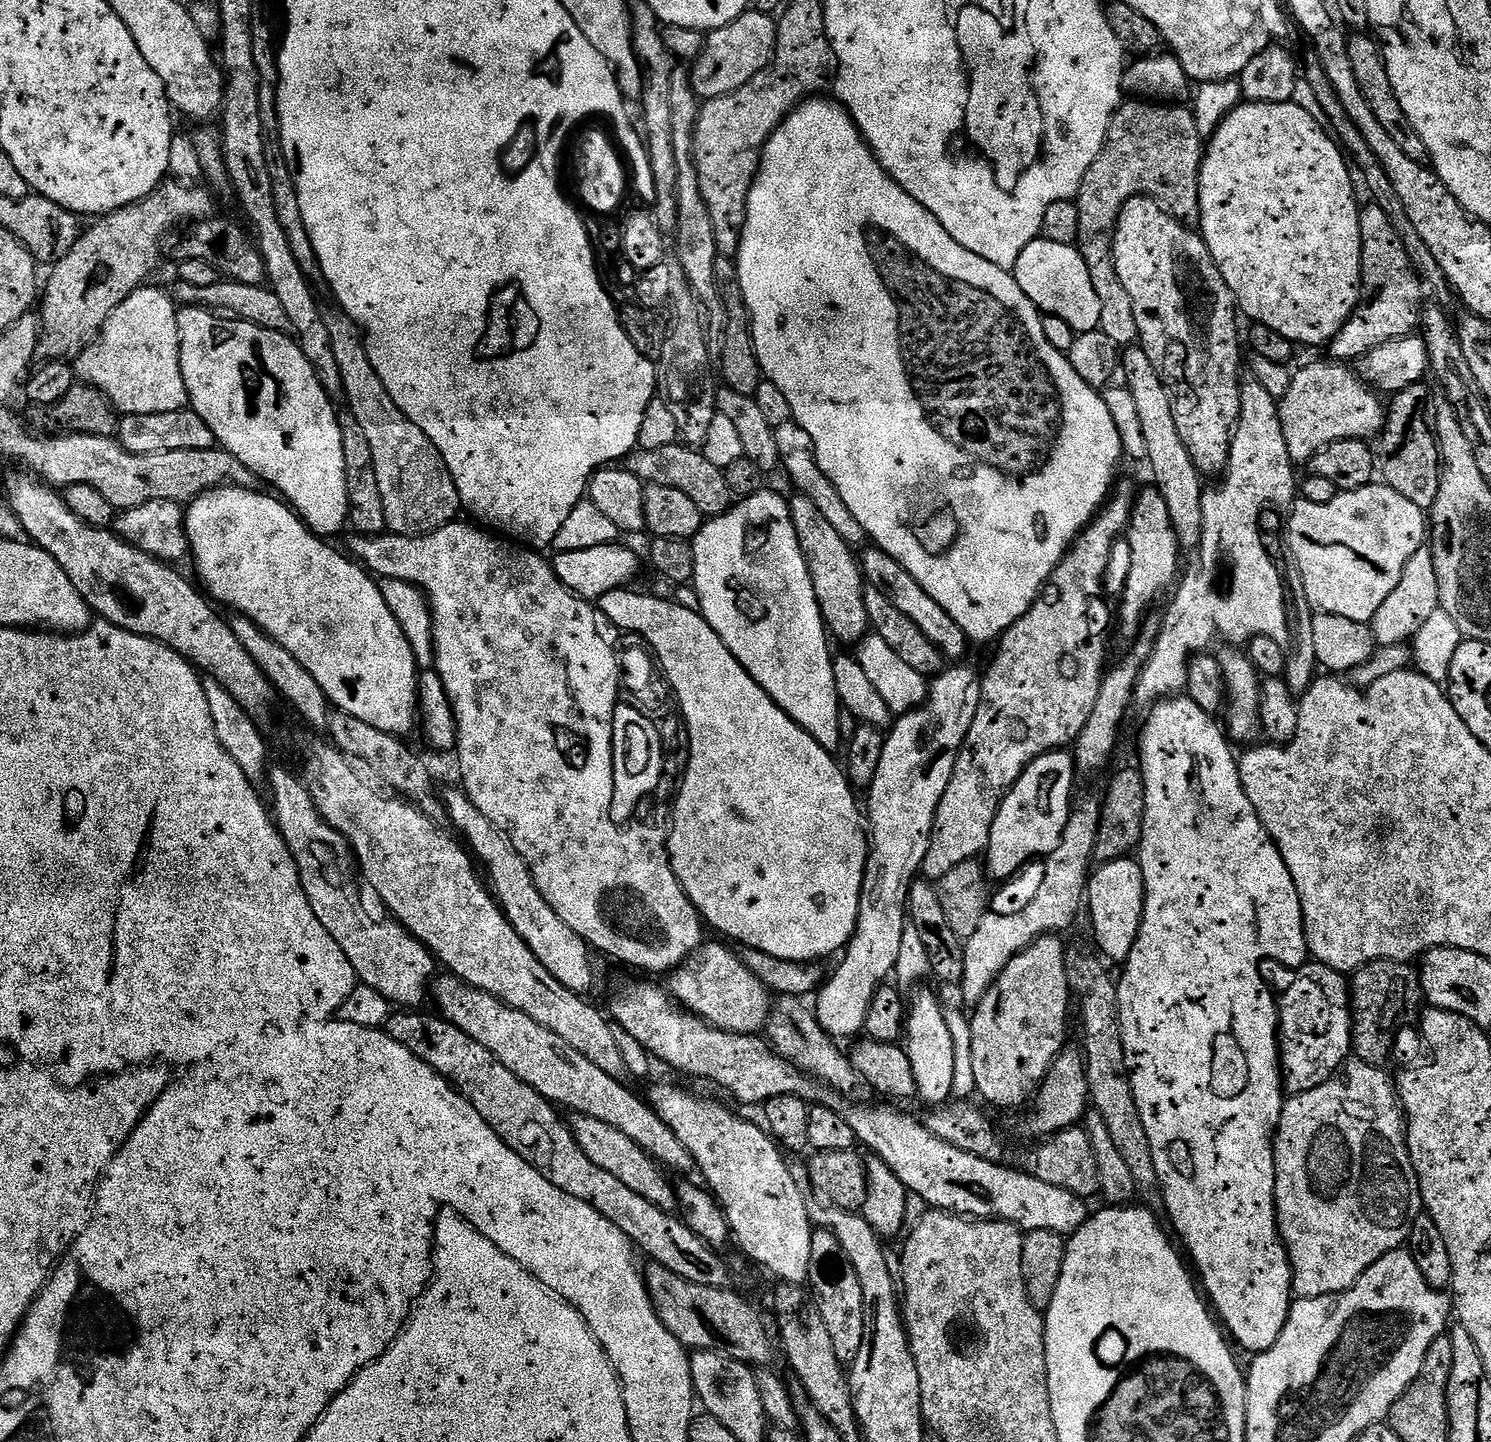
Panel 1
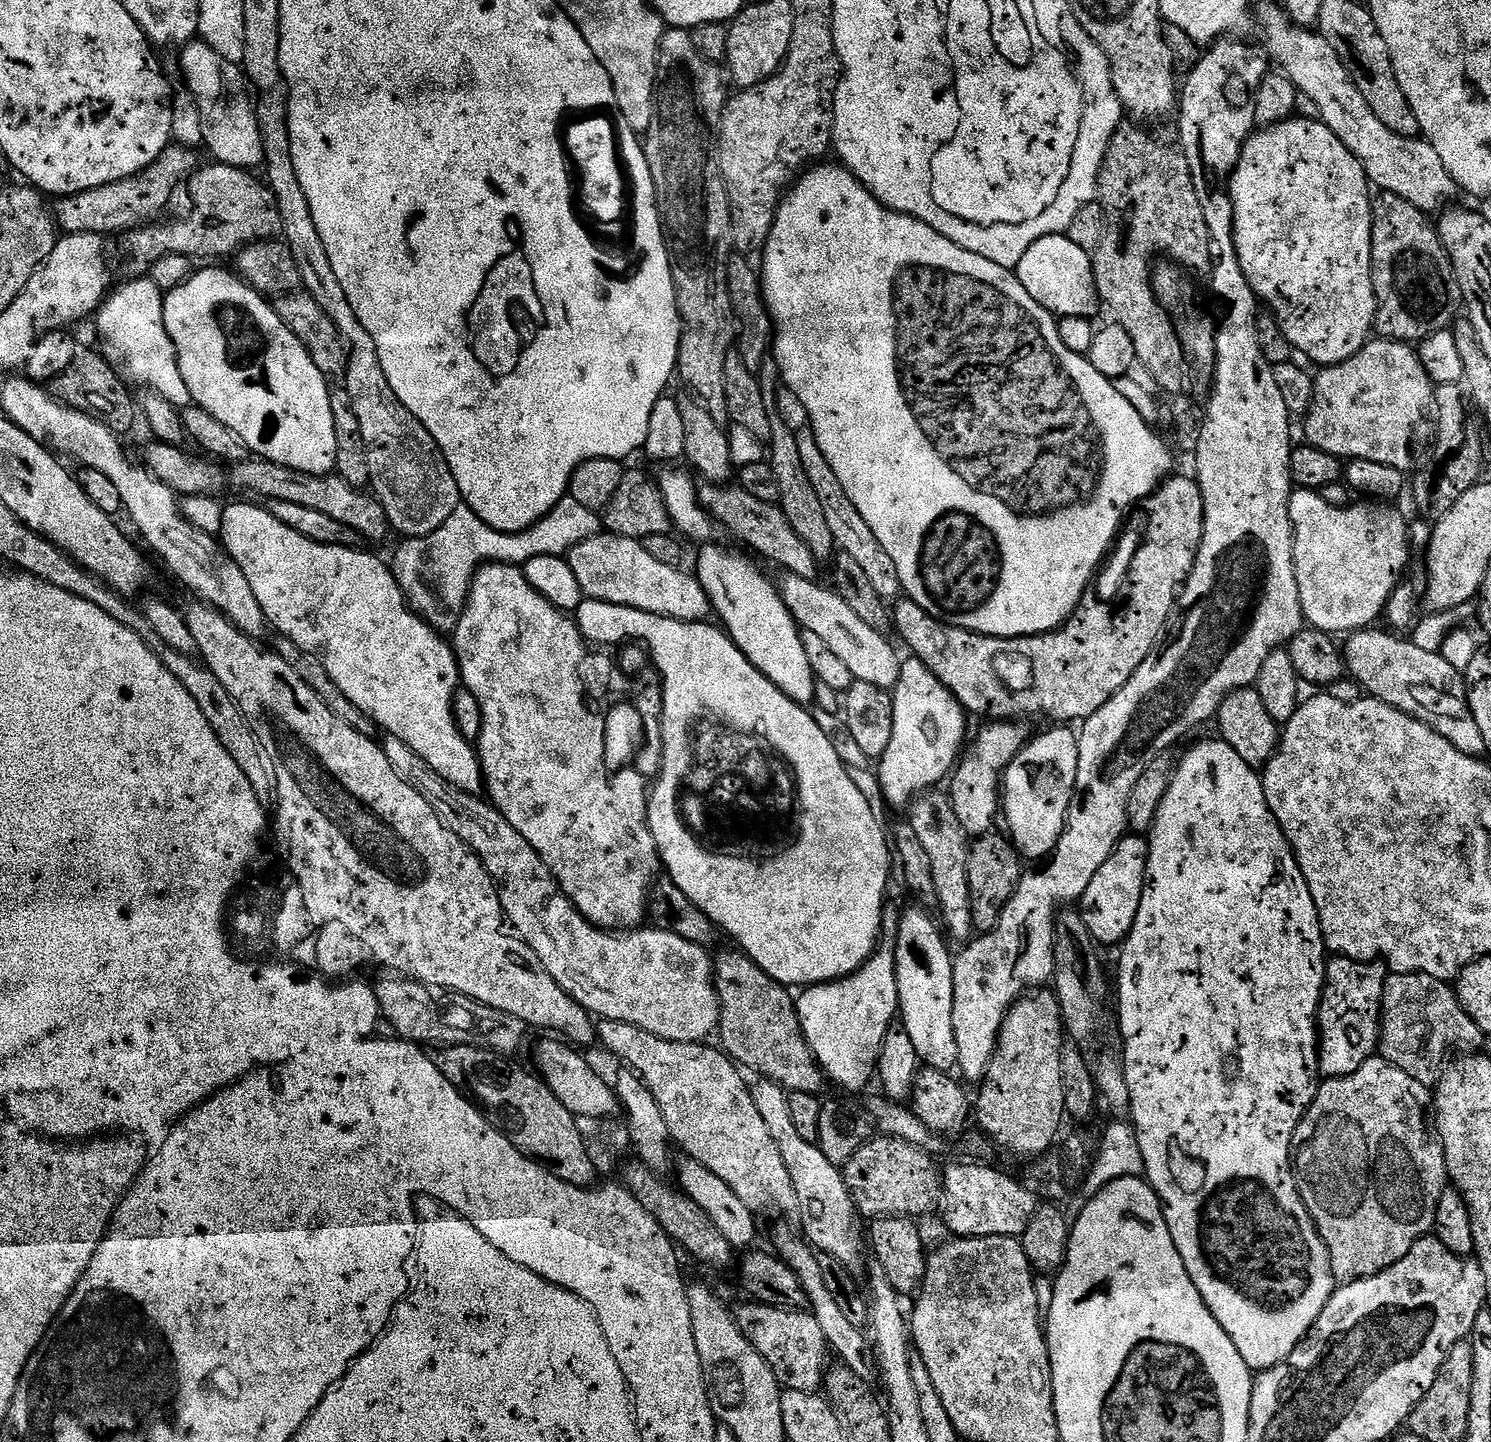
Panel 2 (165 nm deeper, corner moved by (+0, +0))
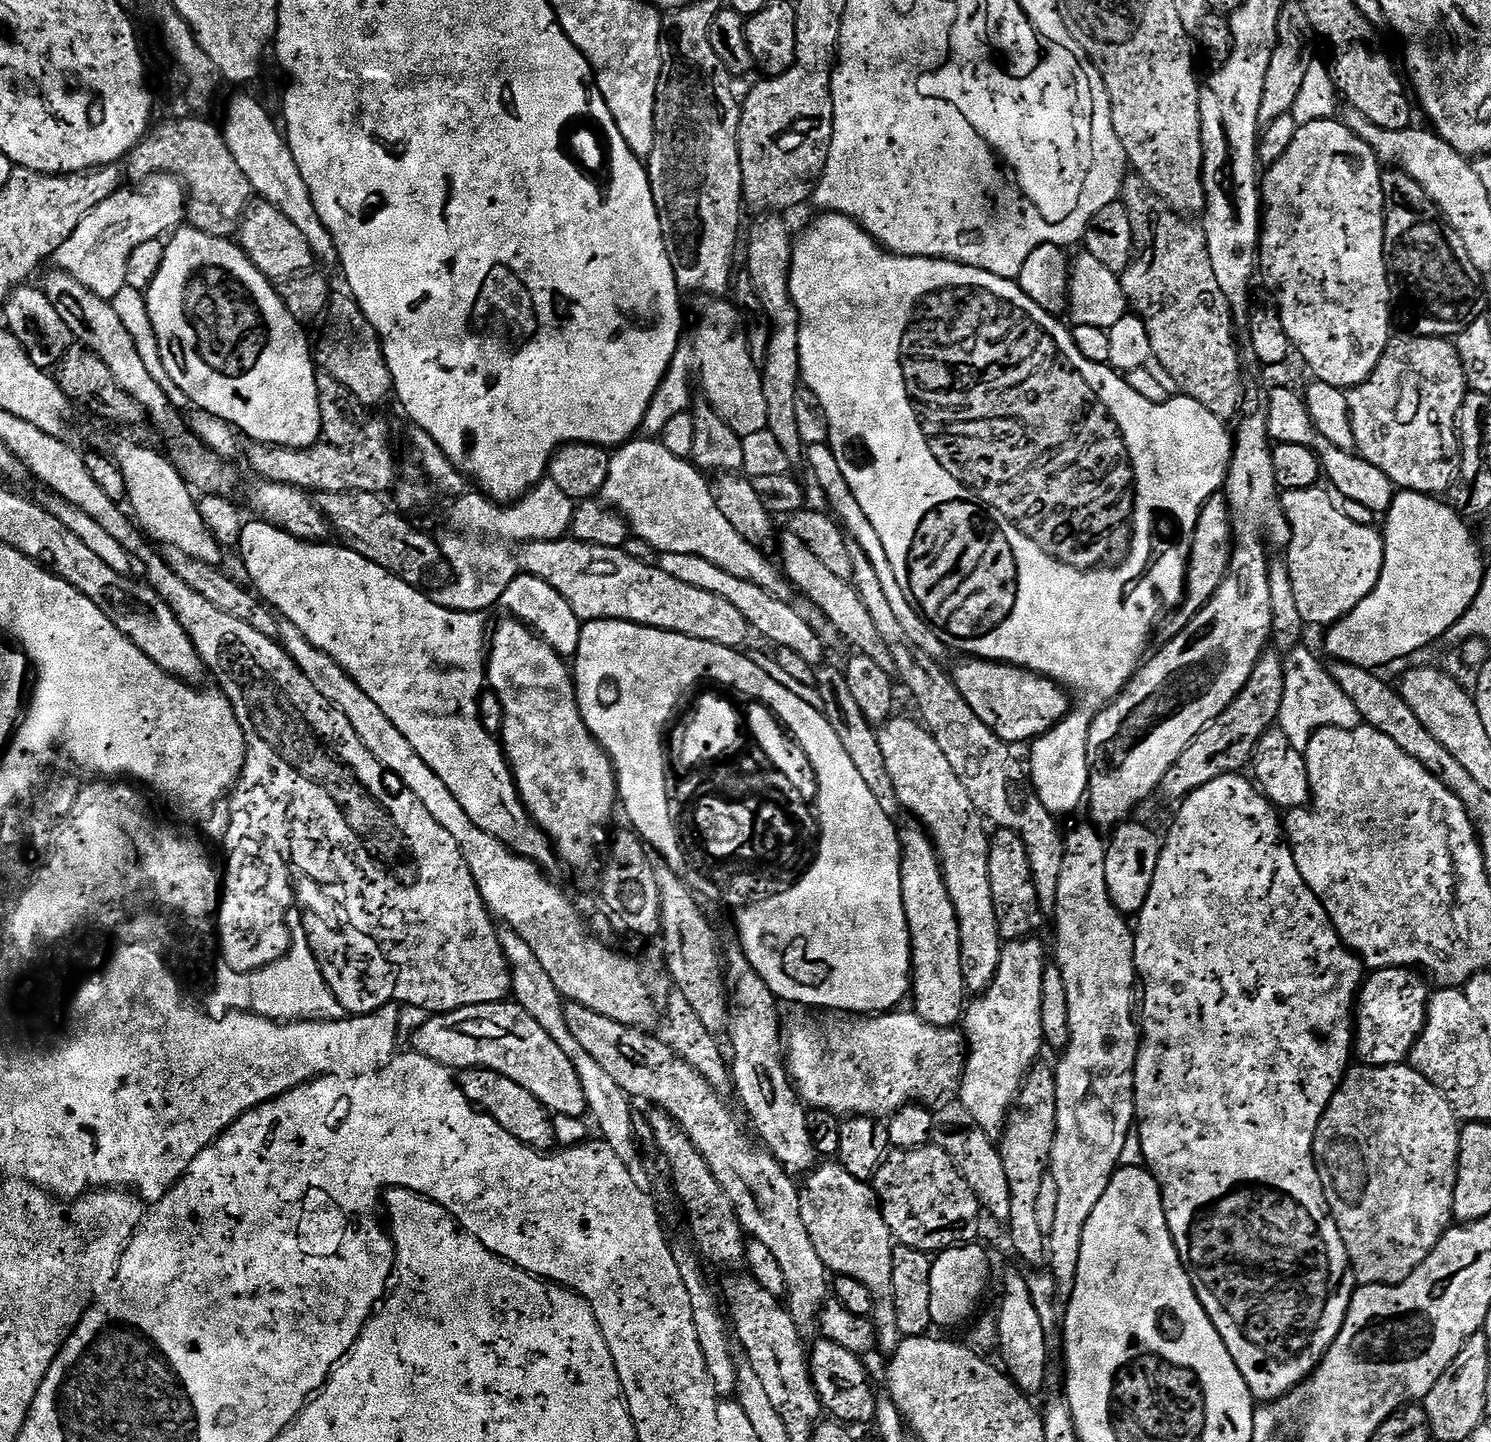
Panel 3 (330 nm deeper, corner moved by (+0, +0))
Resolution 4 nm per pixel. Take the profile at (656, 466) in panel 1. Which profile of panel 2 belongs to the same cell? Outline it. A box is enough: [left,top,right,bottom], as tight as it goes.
[698,483,818,580]

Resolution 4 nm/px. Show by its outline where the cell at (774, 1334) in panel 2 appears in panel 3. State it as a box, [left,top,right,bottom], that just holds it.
[808,1339,877,1425]

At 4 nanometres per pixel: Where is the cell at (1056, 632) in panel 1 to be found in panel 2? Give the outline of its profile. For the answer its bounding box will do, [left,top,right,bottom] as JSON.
[946,720,1029,838]

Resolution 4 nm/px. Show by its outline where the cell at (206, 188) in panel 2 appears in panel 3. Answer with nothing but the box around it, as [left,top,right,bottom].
[238,199,313,282]

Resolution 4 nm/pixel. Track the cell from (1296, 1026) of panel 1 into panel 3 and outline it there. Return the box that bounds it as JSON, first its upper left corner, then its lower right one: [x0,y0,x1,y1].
[1354,966,1430,1068]

